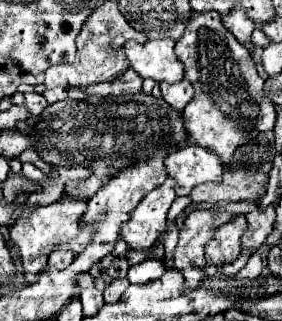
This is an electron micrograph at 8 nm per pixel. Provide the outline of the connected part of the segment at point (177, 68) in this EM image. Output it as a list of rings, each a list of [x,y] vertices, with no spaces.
[[[128,40],[124,44],[124,54],[132,70],[140,78],[152,78],[156,82],[180,82],[184,68],[174,54],[174,40],[148,40],[144,44]]]

